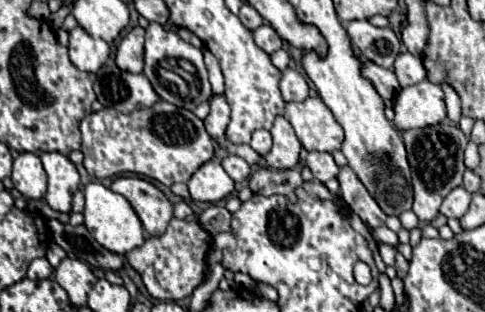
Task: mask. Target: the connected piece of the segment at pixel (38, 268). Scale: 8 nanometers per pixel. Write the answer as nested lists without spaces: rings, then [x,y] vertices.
[[[34,259],[28,267],[28,279],[48,279],[52,275],[52,265],[48,259]]]

